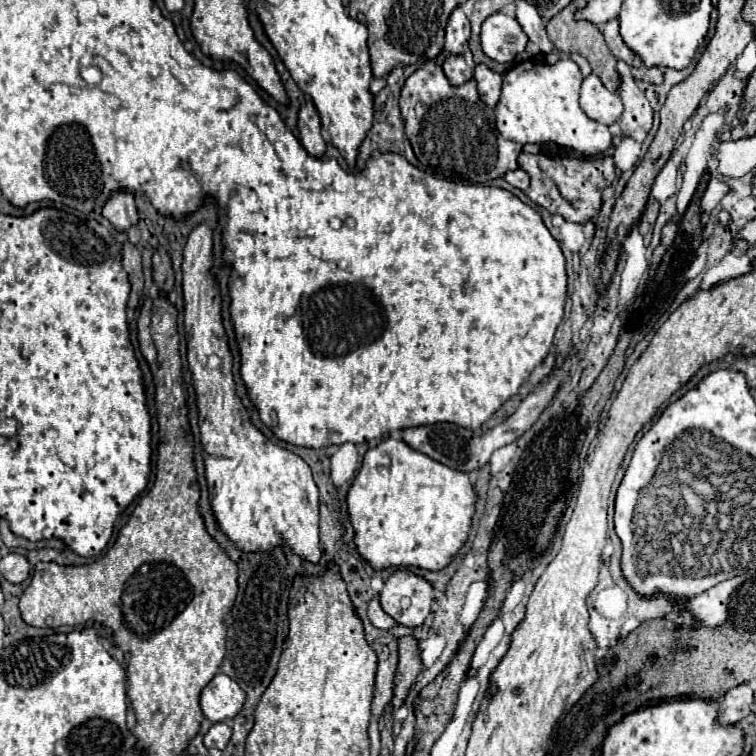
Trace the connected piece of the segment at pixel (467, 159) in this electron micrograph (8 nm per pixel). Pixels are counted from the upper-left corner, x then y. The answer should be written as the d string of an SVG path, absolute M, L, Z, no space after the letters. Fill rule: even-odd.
M425 61L415 73L407 77L401 89L399 107L405 117L405 135L415 151L415 157L419 159L419 163L427 173L453 183L485 183L505 175L511 169L517 169L517 157L521 153L521 145L515 141L505 141L499 135L495 127L493 109L489 109L479 99L473 79L459 87L447 85L447 79L443 77L443 69L433 61Z

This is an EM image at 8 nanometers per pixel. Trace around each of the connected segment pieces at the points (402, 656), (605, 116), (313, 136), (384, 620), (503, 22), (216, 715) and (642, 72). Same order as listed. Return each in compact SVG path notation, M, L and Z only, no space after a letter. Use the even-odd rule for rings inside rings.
M401 637L399 641L399 673L395 675L395 695L391 701L393 709L399 709L415 681L415 677L423 671L419 641L415 637Z
M589 75L583 79L581 85L581 109L595 121L603 125L615 123L623 113L623 103L619 95L611 93L603 87L597 75Z
M307 97L301 111L299 111L299 135L301 135L301 143L307 149L307 153L311 153L311 157L323 157L325 155L325 139L321 135L321 119L319 113L313 105L313 101Z
M377 597L371 599L371 603L369 603L369 619L371 619L371 623L373 623L375 627L379 627L379 629L391 629L391 627L397 625L395 619L389 617L389 615L381 609Z
M493 13L481 25L481 49L489 59L497 63L509 63L521 51L525 51L527 35L515 17ZM513 35L513 41L509 37Z
M217 673L201 693L201 709L211 723L233 719L243 703L245 691L225 673Z
M639 67L639 69L631 69L631 73L633 73L635 79L645 81L645 83L655 83L655 85L661 85L663 83L663 71L659 67L655 67L655 69Z

